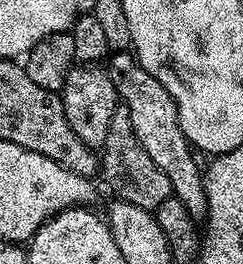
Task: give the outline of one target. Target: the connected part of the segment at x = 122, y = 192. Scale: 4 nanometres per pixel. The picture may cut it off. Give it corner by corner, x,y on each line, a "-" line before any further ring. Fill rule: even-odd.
118,105
115,109
115,117
111,117
111,129
107,129
107,137
100,148
99,163
103,168
103,175
105,171
105,179
109,182
110,189
117,194
114,196
120,202
130,203
145,211
153,211
160,203
171,198
173,194
173,186
171,181
167,181
167,173
163,173
163,169
159,169
159,165
155,165
155,161
151,161
151,157
147,157
147,149
143,149
143,145
139,145
139,141
131,129
131,117
123,105

